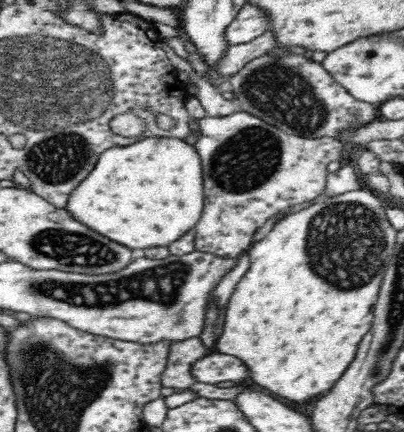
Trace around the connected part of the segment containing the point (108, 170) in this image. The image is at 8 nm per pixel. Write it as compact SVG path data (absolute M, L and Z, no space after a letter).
M149 137L136 140L127 147L111 147L101 157L91 175L71 193L65 211L85 227L127 249L168 247L189 233L202 216L204 206L204 181L202 161L194 146L182 139Z

